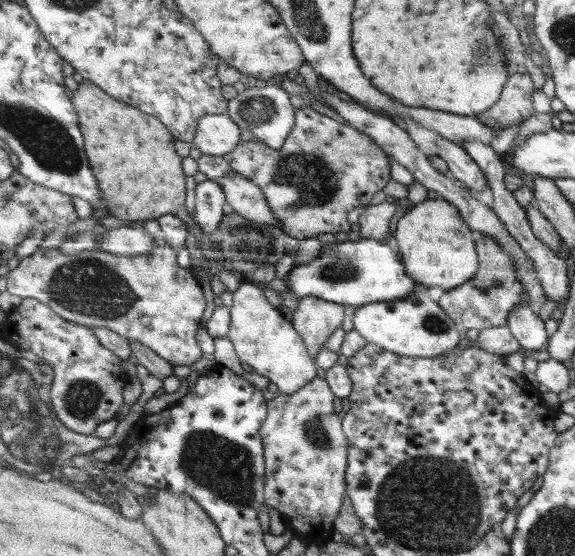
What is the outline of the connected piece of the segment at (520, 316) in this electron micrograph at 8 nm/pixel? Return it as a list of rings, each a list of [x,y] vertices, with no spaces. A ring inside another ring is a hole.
[[[521,302],[519,307],[512,311],[507,327],[519,347],[528,354],[542,351],[550,341],[544,321],[533,313],[528,303]]]

